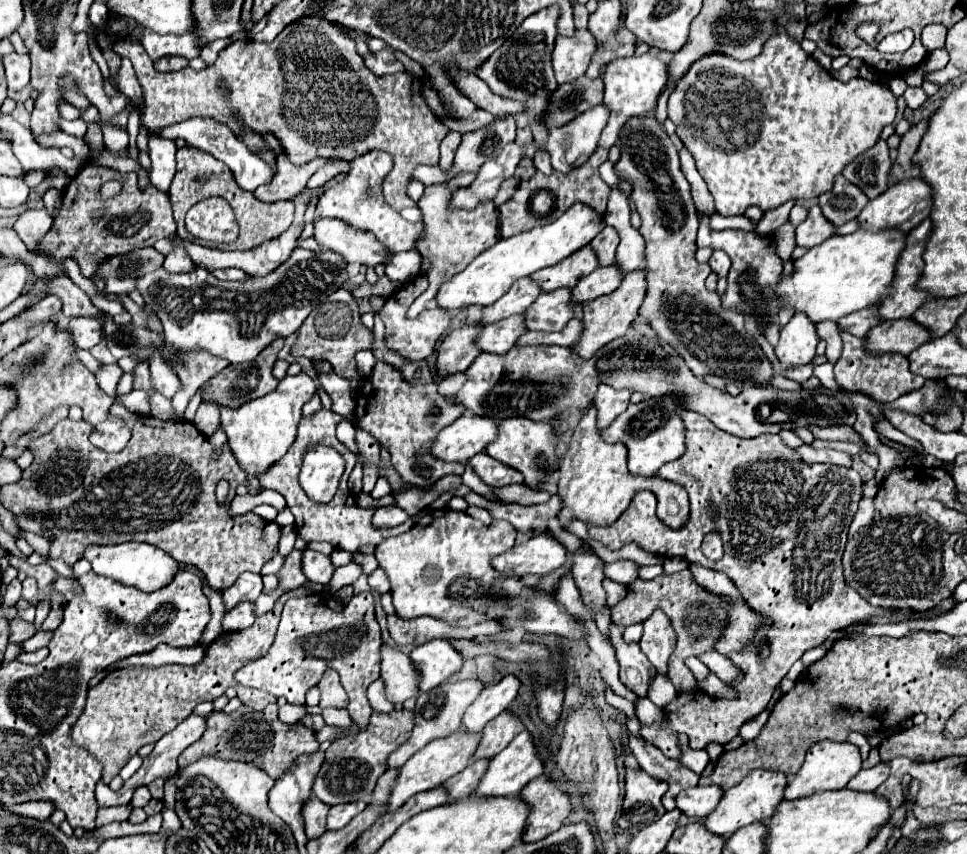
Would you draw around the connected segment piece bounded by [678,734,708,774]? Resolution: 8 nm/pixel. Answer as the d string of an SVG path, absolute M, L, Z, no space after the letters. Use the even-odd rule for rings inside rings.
M678 734L678 746L680 746L680 758L678 758L678 762L684 764L686 768L690 768L696 774L702 774L702 770L708 764L706 750L694 750L694 748L690 748L686 734Z

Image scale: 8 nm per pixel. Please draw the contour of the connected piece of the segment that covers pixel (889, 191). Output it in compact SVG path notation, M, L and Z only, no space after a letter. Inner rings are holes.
M908 178L902 182L896 182L894 186L888 186L878 198L870 200L868 206L862 210L858 216L860 226L866 230L874 228L886 228L886 226L896 226L904 232L910 232L916 228L924 218L930 216L930 204L932 204L932 190L930 184L926 184L924 178Z

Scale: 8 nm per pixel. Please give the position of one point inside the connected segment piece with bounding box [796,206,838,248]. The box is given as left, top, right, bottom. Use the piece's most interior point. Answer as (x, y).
(815, 229)

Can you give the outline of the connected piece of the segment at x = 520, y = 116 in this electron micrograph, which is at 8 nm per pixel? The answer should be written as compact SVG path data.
M550 6L544 8L530 18L526 18L516 34L502 44L478 70L478 78L482 78L490 90L502 98L516 100L524 106L522 112L512 114L518 128L530 128L534 142L544 144L550 130L544 126L542 114L546 114L546 106L550 106L550 94L558 88L558 82L554 78L552 70L552 52L554 52L554 40L556 40L556 20L558 20L558 8Z

